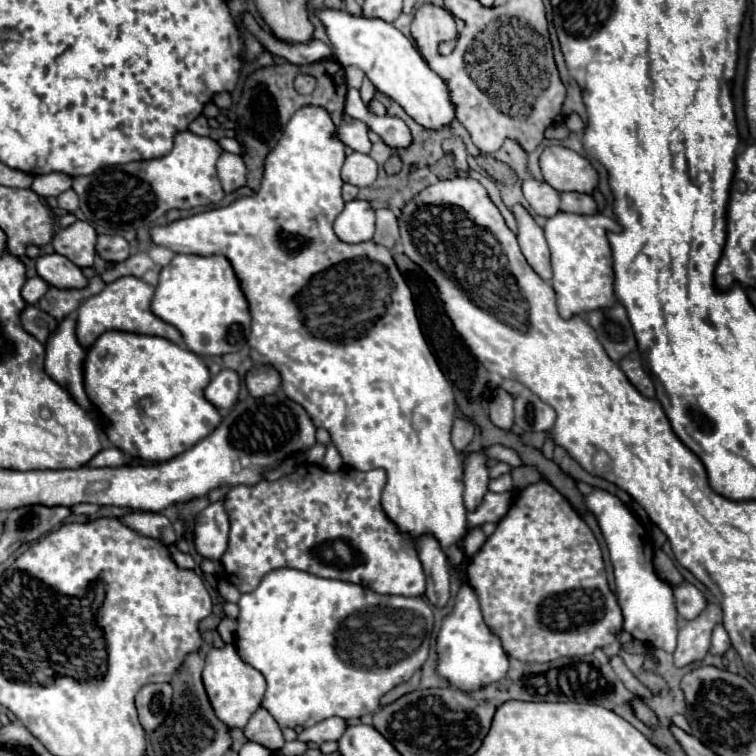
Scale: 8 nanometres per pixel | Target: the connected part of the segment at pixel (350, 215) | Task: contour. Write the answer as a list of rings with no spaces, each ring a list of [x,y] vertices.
[[[365,200],[345,202],[345,208],[333,222],[335,234],[349,244],[367,242],[375,234],[375,212]]]

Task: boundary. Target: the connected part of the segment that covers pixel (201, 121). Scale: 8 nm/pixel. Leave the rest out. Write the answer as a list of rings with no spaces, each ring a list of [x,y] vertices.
[[[197,116],[197,118],[189,124],[189,130],[191,130],[193,134],[199,134],[199,136],[209,136],[207,118],[205,118],[205,116]]]

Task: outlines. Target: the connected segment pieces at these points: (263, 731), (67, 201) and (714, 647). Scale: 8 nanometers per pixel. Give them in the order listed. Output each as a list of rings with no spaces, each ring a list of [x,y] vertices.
[[[259,708],[247,722],[245,726],[245,736],[269,750],[279,750],[285,740],[283,740],[283,734],[281,734],[281,728],[279,724],[275,722],[275,718],[265,710],[265,708]]]
[[[65,190],[63,194],[57,196],[57,204],[59,204],[59,208],[63,208],[67,212],[75,212],[79,208],[79,198],[73,190]]]
[[[722,624],[715,626],[711,636],[711,654],[715,656],[723,656],[727,652],[727,648],[731,646],[729,642],[729,636],[727,636],[727,631]]]

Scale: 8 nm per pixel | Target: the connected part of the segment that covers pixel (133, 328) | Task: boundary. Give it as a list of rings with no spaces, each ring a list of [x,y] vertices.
[[[123,276],[111,284],[107,284],[99,294],[85,298],[77,308],[77,324],[75,334],[83,348],[91,348],[93,342],[105,332],[105,330],[121,330],[121,332],[133,332],[133,334],[151,334],[167,338],[175,344],[181,344],[181,334],[175,326],[163,322],[161,318],[153,316],[151,312],[151,298],[155,288],[141,278],[135,276]]]

